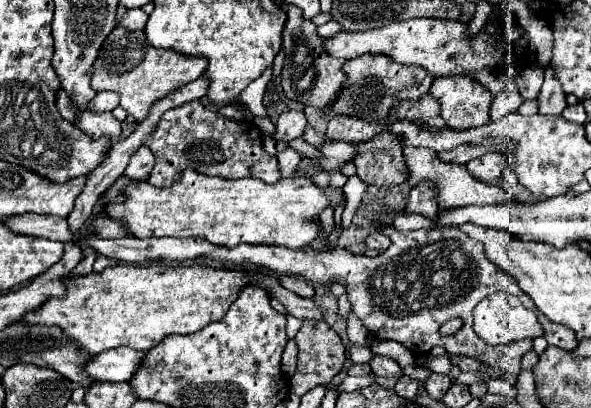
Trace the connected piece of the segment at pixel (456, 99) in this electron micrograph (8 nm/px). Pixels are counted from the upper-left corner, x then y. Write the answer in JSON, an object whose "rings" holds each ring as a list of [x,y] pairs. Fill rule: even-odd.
{"rings":[[[436,78],[430,92],[438,98],[442,106],[442,120],[448,128],[468,130],[490,120],[492,94],[474,78]]]}

